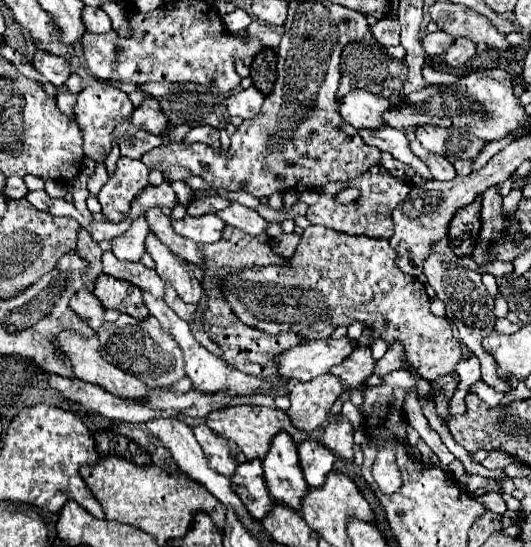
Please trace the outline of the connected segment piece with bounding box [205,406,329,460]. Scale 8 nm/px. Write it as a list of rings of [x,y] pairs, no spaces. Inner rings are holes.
[[[227,406],[227,408],[221,408],[221,410],[213,410],[213,412],[207,416],[207,420],[205,420],[205,424],[207,424],[215,434],[219,434],[219,436],[223,436],[223,438],[235,442],[235,444],[243,450],[243,454],[247,456],[247,460],[251,460],[251,458],[265,458],[265,454],[267,454],[267,450],[269,450],[269,444],[271,444],[271,438],[273,438],[279,430],[287,430],[289,434],[293,434],[293,438],[295,438],[297,442],[309,440],[309,438],[315,438],[315,440],[317,440],[319,434],[321,434],[321,430],[327,426],[327,422],[329,422],[329,418],[323,422],[323,426],[319,426],[319,428],[313,430],[313,432],[299,432],[299,430],[291,424],[289,416],[287,416],[283,410],[265,408],[265,406]]]

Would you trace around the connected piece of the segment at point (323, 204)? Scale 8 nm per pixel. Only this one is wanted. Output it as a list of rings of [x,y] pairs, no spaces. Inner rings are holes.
[[[373,166],[367,174],[359,176],[353,184],[361,190],[361,196],[359,196],[357,202],[339,206],[339,204],[333,202],[333,196],[339,192],[339,186],[325,186],[319,192],[321,194],[319,202],[309,206],[309,210],[305,214],[307,220],[311,224],[321,224],[325,228],[331,228],[331,230],[337,230],[337,232],[345,232],[345,234],[351,234],[351,236],[369,236],[369,238],[385,238],[385,240],[389,240],[391,234],[393,234],[391,212],[409,194],[411,184],[407,180],[403,180],[403,178],[395,178],[385,168],[377,170],[377,166]]]

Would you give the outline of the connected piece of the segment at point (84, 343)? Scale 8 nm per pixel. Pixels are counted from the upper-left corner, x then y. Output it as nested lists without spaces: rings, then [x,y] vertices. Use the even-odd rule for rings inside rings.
[[[63,330],[57,338],[55,338],[55,344],[59,346],[61,354],[65,358],[71,360],[73,364],[73,374],[83,380],[83,382],[93,382],[93,384],[99,384],[103,386],[105,390],[109,390],[111,394],[119,396],[119,398],[135,398],[135,400],[143,400],[151,394],[151,388],[147,388],[139,378],[135,376],[129,376],[127,372],[123,372],[121,368],[117,368],[115,364],[107,362],[101,354],[101,342],[99,342],[99,336],[97,332],[93,336],[81,336],[77,334],[75,330]]]

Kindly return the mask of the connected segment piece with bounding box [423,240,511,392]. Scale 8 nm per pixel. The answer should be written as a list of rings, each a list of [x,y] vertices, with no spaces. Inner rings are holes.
[[[447,240],[435,244],[431,258],[423,264],[423,274],[427,276],[429,284],[437,292],[437,298],[445,302],[447,308],[447,320],[457,328],[459,340],[469,348],[471,354],[475,354],[481,362],[481,374],[483,382],[491,386],[497,392],[507,392],[511,390],[511,384],[497,374],[497,360],[483,348],[483,338],[493,330],[495,326],[495,312],[493,312],[493,298],[489,296],[487,288],[481,282],[481,274],[473,270],[463,270],[459,264],[459,258],[449,250]]]

